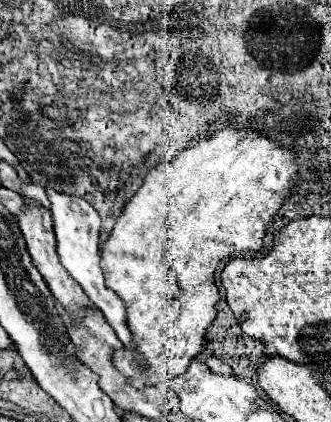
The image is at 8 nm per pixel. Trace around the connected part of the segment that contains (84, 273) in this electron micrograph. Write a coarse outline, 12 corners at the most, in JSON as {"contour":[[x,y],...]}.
{"contour":[[46,188],[56,252],[104,312],[132,342],[126,306],[100,268],[100,216],[82,198]]}

